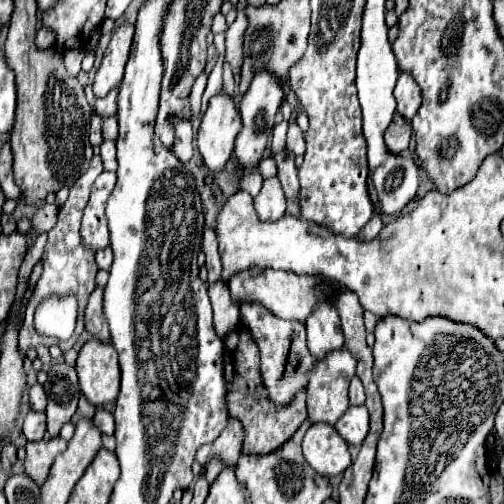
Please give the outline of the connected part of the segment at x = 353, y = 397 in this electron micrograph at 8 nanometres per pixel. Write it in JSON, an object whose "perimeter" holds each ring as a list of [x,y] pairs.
{"perimeter":[[[353,376],[351,386],[349,386],[349,400],[351,404],[363,404],[365,402],[365,392],[363,392],[363,384],[357,376]]]}

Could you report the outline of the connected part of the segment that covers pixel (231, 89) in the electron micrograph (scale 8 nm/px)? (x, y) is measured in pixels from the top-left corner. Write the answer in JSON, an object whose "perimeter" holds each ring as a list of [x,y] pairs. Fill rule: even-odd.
{"perimeter":[[[227,62],[223,64],[223,89],[222,93],[227,94],[231,97],[235,95],[235,81],[233,78],[233,71]]]}

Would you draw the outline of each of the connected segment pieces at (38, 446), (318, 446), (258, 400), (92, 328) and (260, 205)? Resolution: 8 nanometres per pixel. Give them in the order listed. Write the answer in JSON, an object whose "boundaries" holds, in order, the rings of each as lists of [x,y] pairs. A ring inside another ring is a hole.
{"boundaries":[[[[55,438],[55,440],[39,440],[39,442],[27,442],[25,450],[25,474],[35,482],[35,484],[43,484],[43,480],[47,478],[47,472],[55,460],[57,454],[61,454],[65,450],[65,440]]],[[[311,424],[303,438],[303,456],[321,476],[343,474],[351,464],[347,442],[341,440],[331,424]]],[[[237,326],[237,332],[233,332],[227,338],[227,344],[225,344],[225,382],[227,382],[227,414],[237,418],[245,428],[243,454],[267,454],[275,450],[279,444],[287,442],[295,434],[295,430],[301,426],[301,422],[307,418],[303,390],[299,390],[299,394],[295,396],[295,400],[291,400],[289,406],[279,408],[267,402],[267,394],[263,392],[261,380],[259,380],[259,352],[255,352],[255,344],[251,344],[251,336],[247,336],[247,332],[243,332],[243,328],[239,326]]],[[[95,288],[89,296],[87,308],[85,308],[85,330],[101,340],[101,342],[109,342],[109,332],[107,332],[107,324],[103,324],[103,314],[101,314],[101,302],[103,302],[103,288]]],[[[279,178],[265,180],[263,182],[263,188],[255,196],[253,204],[255,204],[255,212],[257,212],[259,220],[263,220],[263,222],[279,220],[285,214],[285,208],[287,208],[287,200],[283,196]]]]}

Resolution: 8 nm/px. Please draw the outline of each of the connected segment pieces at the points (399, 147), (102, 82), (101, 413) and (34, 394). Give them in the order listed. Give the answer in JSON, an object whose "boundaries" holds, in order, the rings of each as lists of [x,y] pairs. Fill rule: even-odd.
{"boundaries":[[[[395,114],[393,122],[389,124],[389,128],[385,132],[387,148],[395,154],[403,154],[409,148],[409,140],[411,140],[411,122],[407,122],[403,116]]],[[[121,24],[115,32],[113,38],[103,54],[101,66],[95,74],[93,82],[93,92],[97,98],[107,96],[109,90],[117,88],[123,80],[123,68],[129,58],[129,48],[133,40],[133,24]]],[[[97,408],[97,412],[95,412],[95,416],[91,418],[93,420],[93,424],[103,432],[103,434],[107,434],[107,436],[113,436],[113,428],[115,428],[115,422],[113,422],[113,414],[109,412],[109,410],[105,410],[105,408]]],[[[35,384],[35,386],[31,386],[29,394],[31,394],[31,400],[33,400],[33,404],[35,404],[35,406],[39,406],[39,412],[43,412],[43,410],[45,410],[45,404],[47,404],[47,396],[45,396],[45,390],[43,390],[43,386],[41,386],[41,384]]]]}

